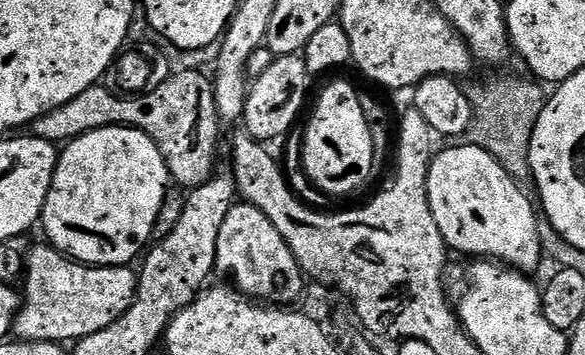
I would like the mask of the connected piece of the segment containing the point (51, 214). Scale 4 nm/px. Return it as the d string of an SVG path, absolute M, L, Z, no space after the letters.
M138 127L95 129L60 148L55 177L51 181L39 223L42 228L45 226L45 235L49 238L46 240L70 259L88 263L91 267L123 267L132 264L132 259L137 254L140 256L153 239L153 226L159 217L165 192L170 187L163 153L159 153L155 141L151 141L147 133Z

